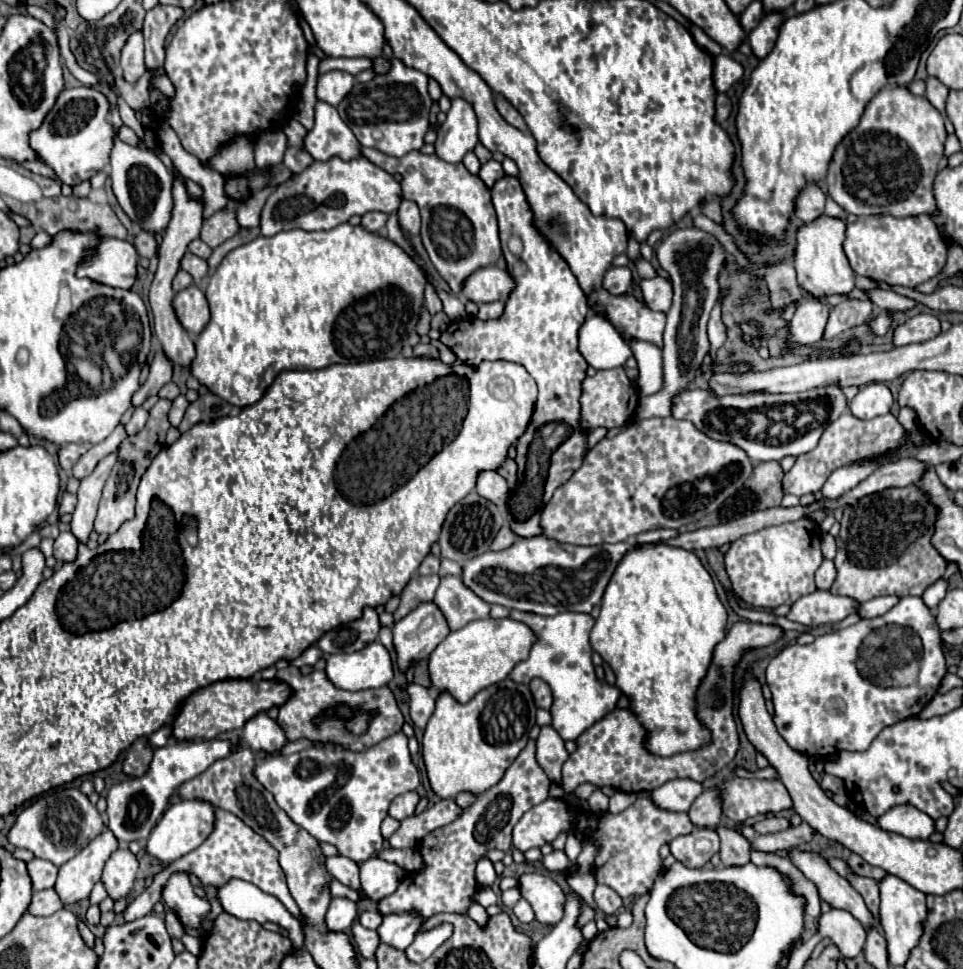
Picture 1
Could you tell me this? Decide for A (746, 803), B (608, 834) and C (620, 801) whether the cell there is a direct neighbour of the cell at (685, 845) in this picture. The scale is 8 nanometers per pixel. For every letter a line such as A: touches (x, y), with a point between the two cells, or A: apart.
A: apart
B: touches (682, 834)
C: apart

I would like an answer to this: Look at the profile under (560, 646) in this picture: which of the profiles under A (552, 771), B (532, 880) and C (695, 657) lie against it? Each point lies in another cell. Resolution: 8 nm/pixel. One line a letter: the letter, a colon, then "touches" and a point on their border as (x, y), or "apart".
A: touches (558, 732)
B: apart
C: touches (589, 636)

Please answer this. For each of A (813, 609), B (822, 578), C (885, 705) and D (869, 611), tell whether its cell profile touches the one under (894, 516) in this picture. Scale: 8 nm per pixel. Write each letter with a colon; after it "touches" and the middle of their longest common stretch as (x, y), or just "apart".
A: touches (844, 596)
B: touches (835, 574)
C: touches (910, 595)
D: touches (879, 596)

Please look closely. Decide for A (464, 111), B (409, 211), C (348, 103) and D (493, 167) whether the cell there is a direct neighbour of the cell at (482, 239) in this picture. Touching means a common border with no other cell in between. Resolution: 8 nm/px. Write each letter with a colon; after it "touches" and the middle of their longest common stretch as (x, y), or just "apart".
A: touches (446, 160)
B: touches (419, 211)
C: touches (389, 154)
D: touches (483, 182)

